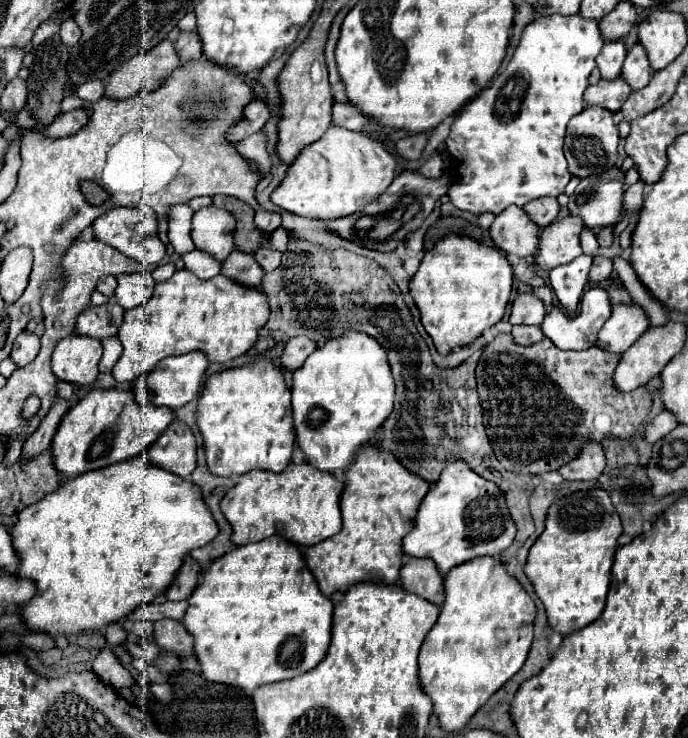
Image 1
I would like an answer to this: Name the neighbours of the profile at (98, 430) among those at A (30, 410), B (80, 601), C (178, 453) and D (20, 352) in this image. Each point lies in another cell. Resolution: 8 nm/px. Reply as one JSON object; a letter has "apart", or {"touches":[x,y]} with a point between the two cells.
{"A":"apart","B":{"touches":[105,466]},"C":{"touches":[159,435]},"D":"apart"}

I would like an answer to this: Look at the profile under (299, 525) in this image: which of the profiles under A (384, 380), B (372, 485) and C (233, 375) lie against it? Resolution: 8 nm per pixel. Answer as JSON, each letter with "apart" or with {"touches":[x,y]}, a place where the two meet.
{"A":{"touches":[318,468]},"B":{"touches":[341,525]},"C":{"touches":[263,469]}}

